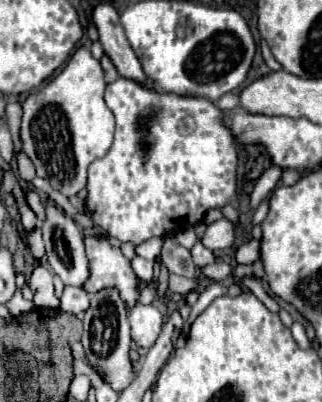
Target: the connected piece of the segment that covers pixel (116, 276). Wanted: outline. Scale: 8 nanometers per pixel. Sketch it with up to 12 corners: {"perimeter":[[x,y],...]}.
{"perimeter":[[87,236],[91,276],[83,288],[117,286],[127,306],[139,298],[131,262],[105,238]]}

